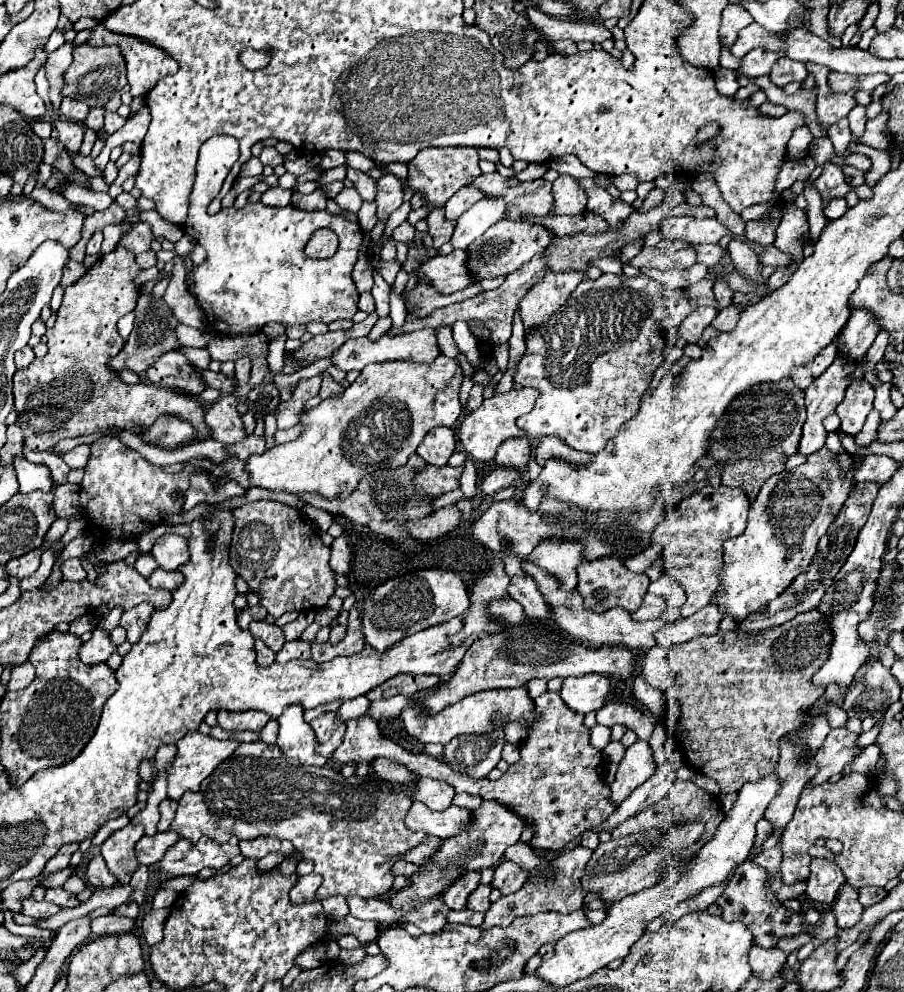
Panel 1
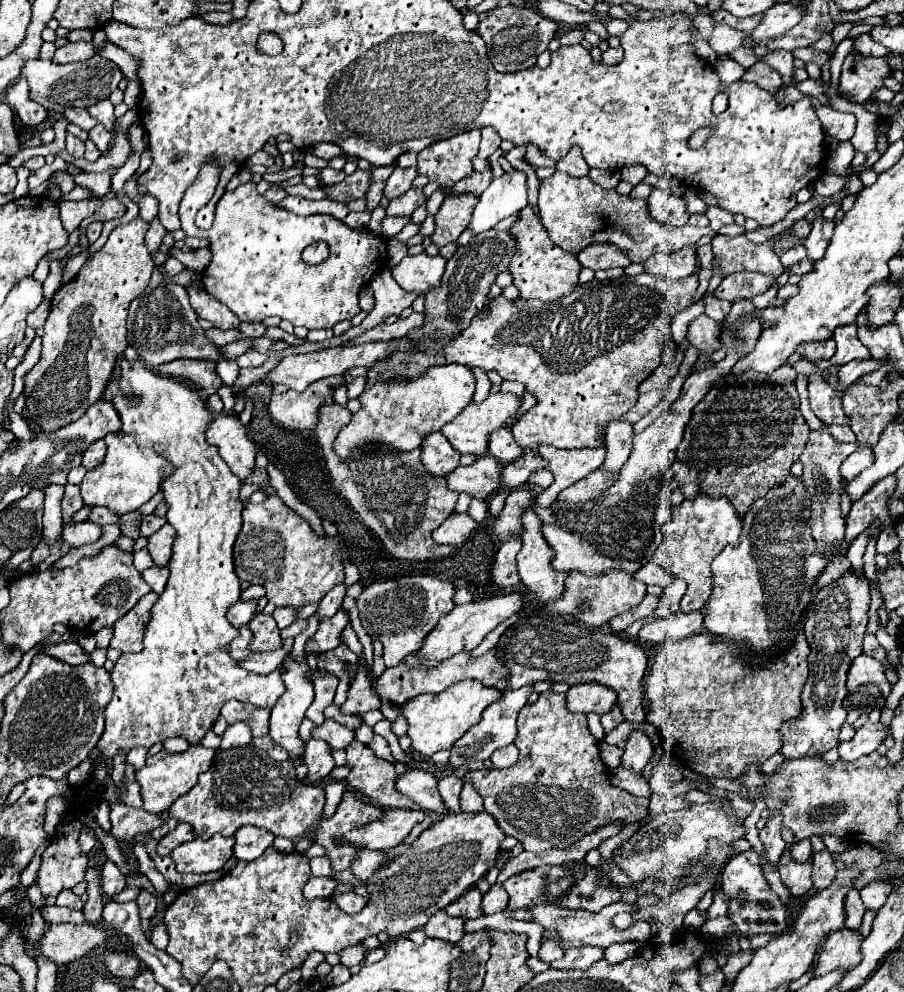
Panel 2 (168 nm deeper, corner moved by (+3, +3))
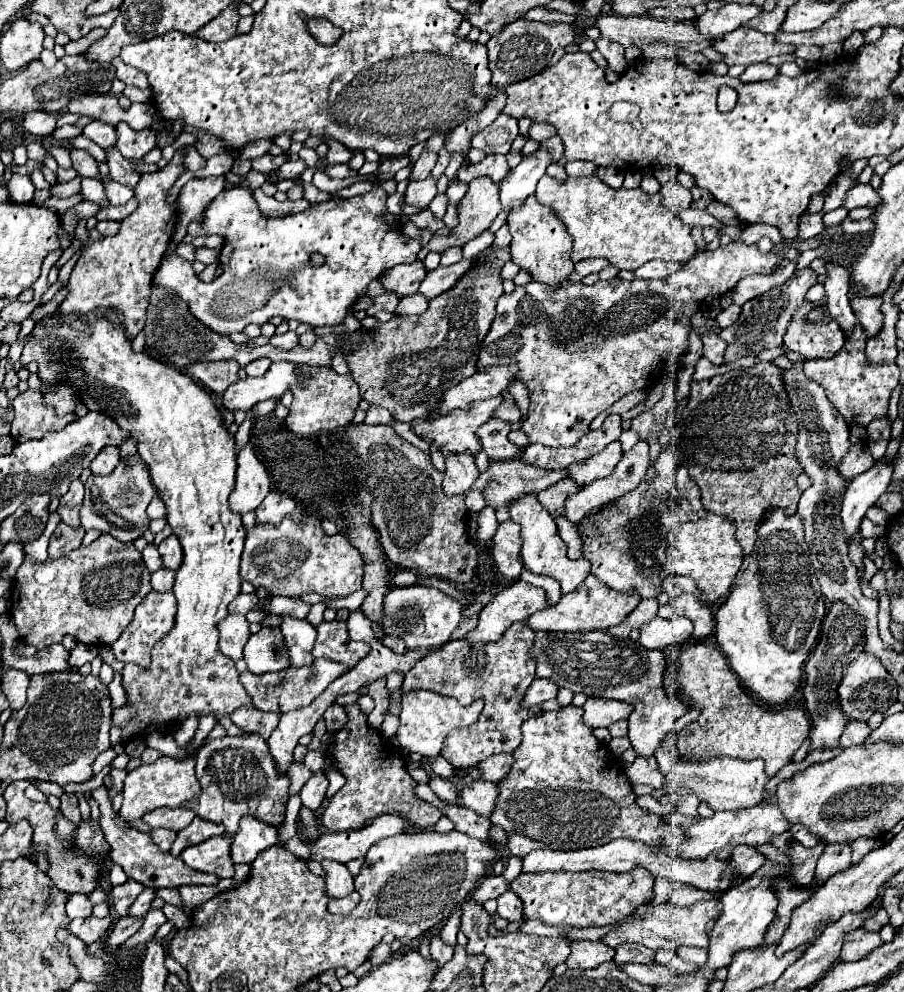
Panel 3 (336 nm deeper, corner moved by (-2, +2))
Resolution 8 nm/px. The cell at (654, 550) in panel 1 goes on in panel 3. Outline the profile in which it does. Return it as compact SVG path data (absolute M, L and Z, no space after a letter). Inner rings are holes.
M672 576L664 582L664 590L670 594L670 598L676 598L680 594L694 594L696 598L704 598L704 594L698 590L696 582L692 578L686 578L686 576Z

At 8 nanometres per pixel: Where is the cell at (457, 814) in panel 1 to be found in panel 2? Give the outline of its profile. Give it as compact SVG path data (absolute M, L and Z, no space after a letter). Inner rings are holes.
M387 809L381 821L373 821L365 829L353 829L345 839L365 849L391 849L393 845L399 845L417 823L425 821L425 817L429 817L431 823L437 823L445 815L423 809Z

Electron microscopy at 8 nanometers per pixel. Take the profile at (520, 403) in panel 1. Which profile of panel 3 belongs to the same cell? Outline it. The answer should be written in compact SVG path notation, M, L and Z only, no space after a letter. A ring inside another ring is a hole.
M500 396L490 398L490 400L482 400L482 402L474 402L474 406L470 410L452 410L446 416L436 416L432 420L418 420L412 424L412 432L416 436L420 436L422 440L426 440L428 444L440 448L444 458L448 458L450 454L462 454L462 452L478 454L480 442L478 442L478 438L474 438L474 430L478 430L484 422L488 422L500 404L502 404Z

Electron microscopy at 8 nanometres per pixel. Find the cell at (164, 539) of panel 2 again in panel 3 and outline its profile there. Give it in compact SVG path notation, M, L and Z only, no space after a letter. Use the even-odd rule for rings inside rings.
M172 534L166 540L162 540L160 546L158 546L158 550L160 550L160 556L162 556L164 568L178 570L178 566L182 564L182 546L180 546L178 536Z

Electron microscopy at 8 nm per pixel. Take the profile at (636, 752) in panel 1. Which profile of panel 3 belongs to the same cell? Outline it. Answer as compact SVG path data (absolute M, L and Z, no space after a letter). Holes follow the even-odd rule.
M536 632L536 640L532 646L532 658L536 660L536 678L548 678L556 682L560 688L568 688L572 692L582 692L586 696L598 698L614 698L622 702L630 702L634 712L630 714L630 742L638 756L652 756L660 744L660 740L674 728L674 722L688 712L688 704L678 700L666 690L666 668L668 658L660 650L644 650L638 642L618 640L608 632Z

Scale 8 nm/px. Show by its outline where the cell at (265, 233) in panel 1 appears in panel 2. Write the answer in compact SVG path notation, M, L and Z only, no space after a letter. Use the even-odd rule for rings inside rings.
M251 181L221 197L221 201L217 203L213 227L207 231L195 227L195 215L201 209L201 205L197 207L197 203L191 201L193 199L191 195L193 195L193 189L187 189L179 207L181 229L185 231L185 235L207 239L213 259L209 267L203 271L205 291L217 301L221 301L223 305L227 305L239 317L239 321L263 321L265 317L277 315L281 319L291 321L293 325L303 325L307 329L333 327L335 323L343 319L353 319L361 311L357 303L361 285L369 283L369 279L387 265L387 239L385 237L377 237L367 229L361 229L361 231L349 229L345 223L329 215L299 217L295 213L289 213L266 201L263 195L258 193L256 184ZM311 241L325 241L329 245L331 255L325 263L309 265L301 259L303 249Z

